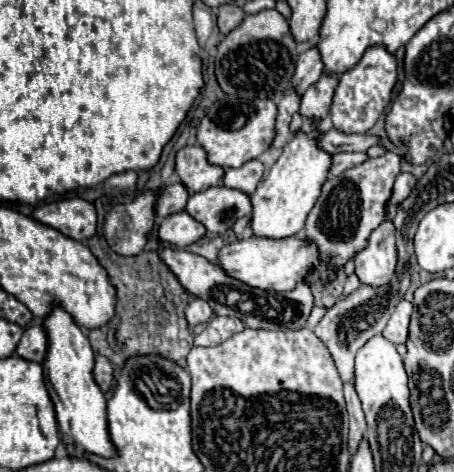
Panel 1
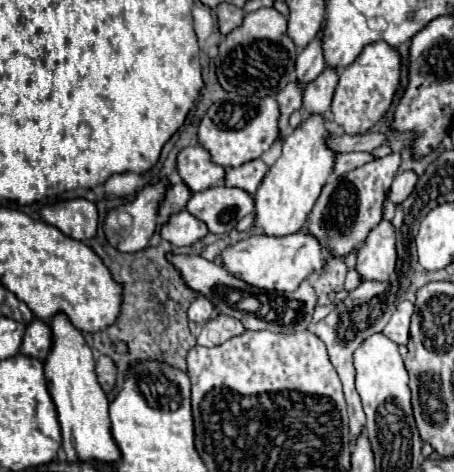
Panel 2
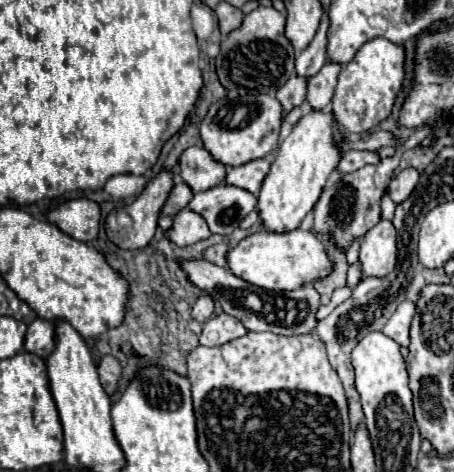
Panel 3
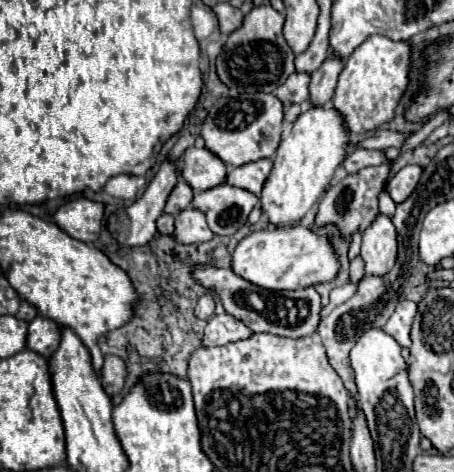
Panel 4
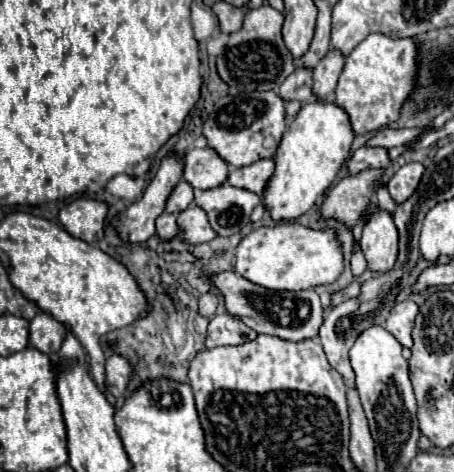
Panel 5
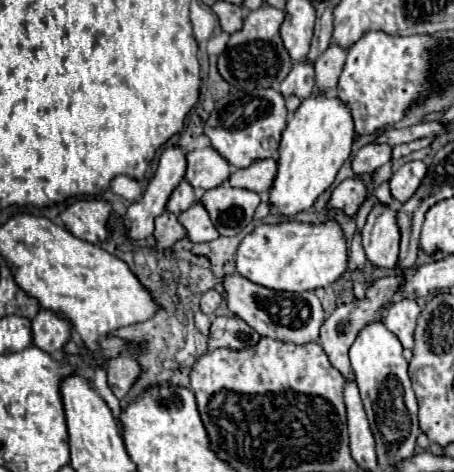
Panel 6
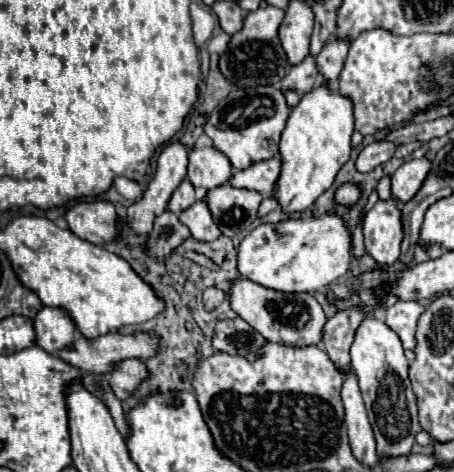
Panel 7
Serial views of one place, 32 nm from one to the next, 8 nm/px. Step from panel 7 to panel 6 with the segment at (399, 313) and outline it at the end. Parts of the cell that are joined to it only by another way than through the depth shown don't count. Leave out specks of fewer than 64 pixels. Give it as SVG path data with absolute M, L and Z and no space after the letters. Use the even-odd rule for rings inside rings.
M400 300L388 308L384 324L388 330L392 330L398 336L404 348L414 346L414 328L420 312L422 308L418 306L416 300Z

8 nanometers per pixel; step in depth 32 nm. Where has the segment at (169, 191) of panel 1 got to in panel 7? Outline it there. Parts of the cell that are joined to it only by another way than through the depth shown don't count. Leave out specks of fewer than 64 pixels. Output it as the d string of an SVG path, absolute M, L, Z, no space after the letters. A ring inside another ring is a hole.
M184 180L172 194L170 198L170 204L168 204L168 210L172 210L174 214L180 214L182 210L190 208L192 204L196 202L196 196L194 196L194 186L190 184L190 180Z

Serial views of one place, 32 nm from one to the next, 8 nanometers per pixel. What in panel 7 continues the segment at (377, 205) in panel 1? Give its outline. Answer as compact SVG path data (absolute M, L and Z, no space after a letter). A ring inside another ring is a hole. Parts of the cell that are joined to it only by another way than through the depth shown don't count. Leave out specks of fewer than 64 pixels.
M342 184L338 190L336 190L336 202L338 204L346 204L346 206L352 206L360 196L360 190L354 186L354 184Z

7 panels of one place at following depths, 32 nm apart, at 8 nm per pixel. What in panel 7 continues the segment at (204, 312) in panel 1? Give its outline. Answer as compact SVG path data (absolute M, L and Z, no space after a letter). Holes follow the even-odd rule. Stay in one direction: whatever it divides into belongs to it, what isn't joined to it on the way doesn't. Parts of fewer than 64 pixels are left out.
M212 286L212 288L204 290L204 306L206 306L206 310L214 310L224 298L226 298L226 292L220 290L220 288Z

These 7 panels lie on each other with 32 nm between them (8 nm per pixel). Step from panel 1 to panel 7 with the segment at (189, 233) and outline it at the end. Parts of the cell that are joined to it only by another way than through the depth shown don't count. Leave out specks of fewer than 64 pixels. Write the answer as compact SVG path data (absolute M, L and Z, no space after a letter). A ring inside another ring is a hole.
M206 198L198 200L194 206L184 210L180 214L180 220L190 228L194 240L210 242L210 240L216 240L222 234L220 228L214 224L214 218L212 218L212 212L208 208Z

